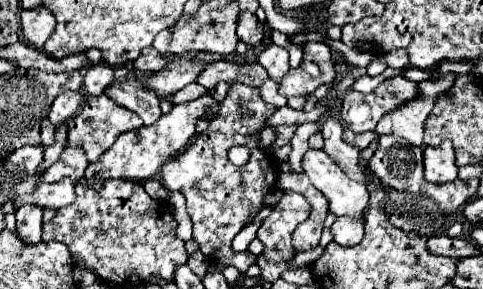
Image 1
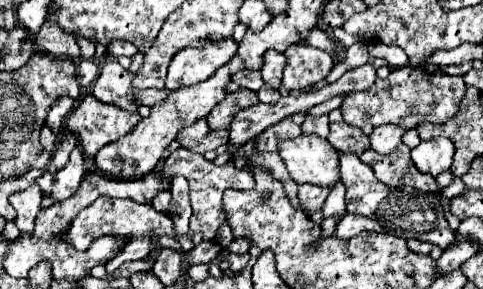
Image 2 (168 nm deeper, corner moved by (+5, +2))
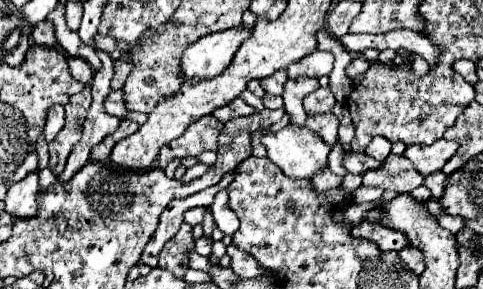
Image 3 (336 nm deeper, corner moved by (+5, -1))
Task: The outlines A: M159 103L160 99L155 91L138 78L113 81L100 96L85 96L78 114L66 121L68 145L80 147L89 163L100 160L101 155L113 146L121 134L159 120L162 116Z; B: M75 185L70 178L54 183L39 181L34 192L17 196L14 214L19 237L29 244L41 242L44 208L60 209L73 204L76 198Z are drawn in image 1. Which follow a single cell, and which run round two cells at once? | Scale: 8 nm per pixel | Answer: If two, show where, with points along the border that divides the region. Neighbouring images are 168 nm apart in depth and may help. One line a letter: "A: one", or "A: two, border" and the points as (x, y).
A: two, border (103, 93), (114, 102), (132, 111), (144, 124)
B: two, border (16, 208), (24, 202), (35, 203), (43, 208)

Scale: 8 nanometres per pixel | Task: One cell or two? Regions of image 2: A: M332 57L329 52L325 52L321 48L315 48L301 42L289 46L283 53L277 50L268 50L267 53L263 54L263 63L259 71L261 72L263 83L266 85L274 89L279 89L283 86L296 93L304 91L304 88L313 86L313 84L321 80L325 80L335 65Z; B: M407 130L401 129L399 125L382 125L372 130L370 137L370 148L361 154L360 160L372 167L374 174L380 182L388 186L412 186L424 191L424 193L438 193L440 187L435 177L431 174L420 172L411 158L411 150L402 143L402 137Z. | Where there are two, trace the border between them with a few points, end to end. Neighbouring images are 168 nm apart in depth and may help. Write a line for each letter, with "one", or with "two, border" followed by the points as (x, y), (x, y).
A: two, border (284, 53), (286, 63), (282, 70), (281, 85)
B: two, border (402, 144), (400, 143), (384, 154), (378, 153), (370, 147)

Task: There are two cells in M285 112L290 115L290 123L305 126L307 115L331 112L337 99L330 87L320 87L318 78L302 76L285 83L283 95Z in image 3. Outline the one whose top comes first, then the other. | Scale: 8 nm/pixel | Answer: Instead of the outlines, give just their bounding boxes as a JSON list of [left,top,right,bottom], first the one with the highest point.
[[283,76,319,126],[303,87,337,116]]

